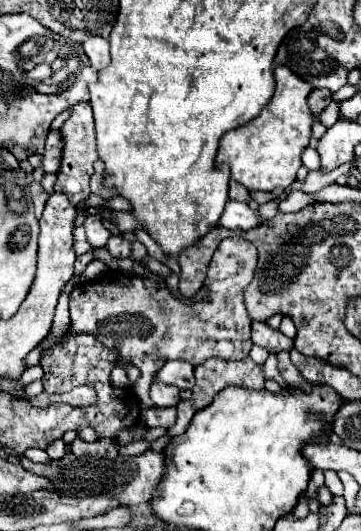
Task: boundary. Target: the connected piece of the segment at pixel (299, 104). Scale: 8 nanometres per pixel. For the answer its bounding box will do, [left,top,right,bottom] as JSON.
[217,65,315,191]

